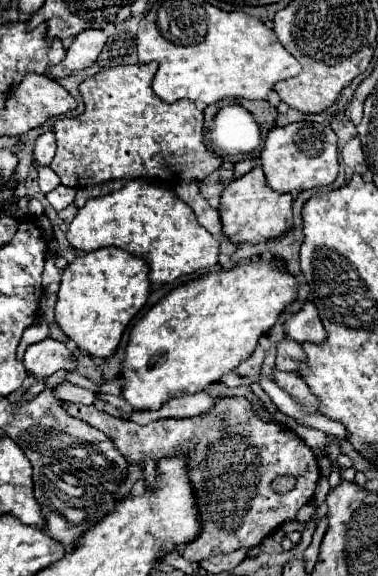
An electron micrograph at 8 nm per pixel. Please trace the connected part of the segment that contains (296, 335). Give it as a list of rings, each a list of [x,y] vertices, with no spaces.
[[[305,301],[303,307],[295,315],[291,315],[283,327],[285,327],[285,335],[295,339],[297,343],[303,343],[303,341],[321,343],[321,339],[325,339],[325,329],[311,301]]]

